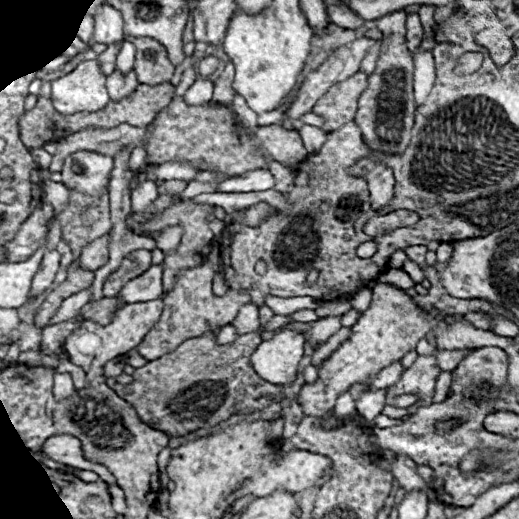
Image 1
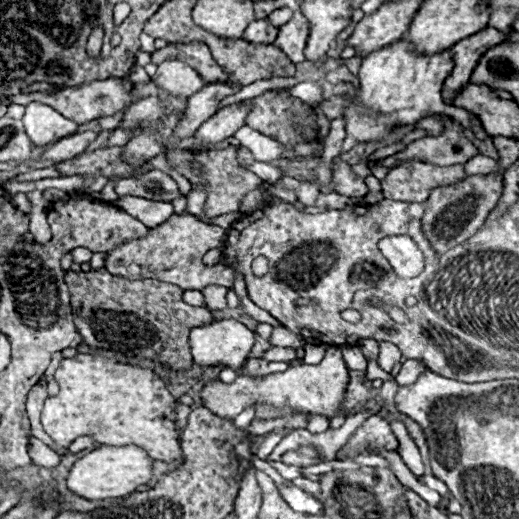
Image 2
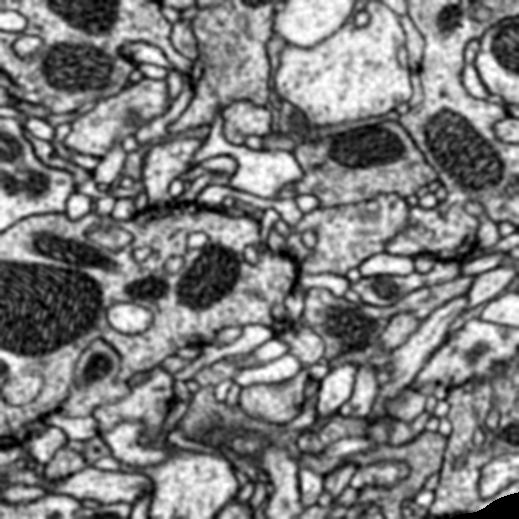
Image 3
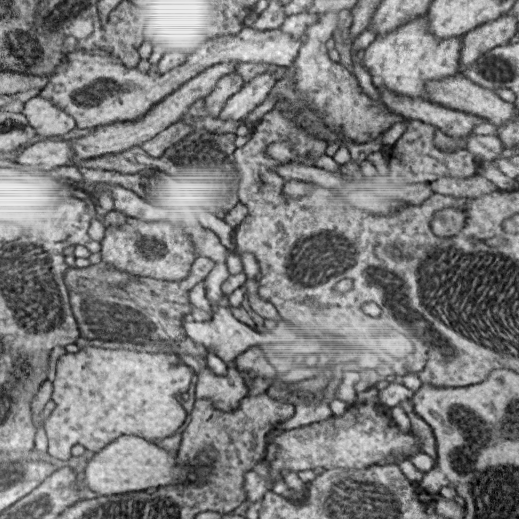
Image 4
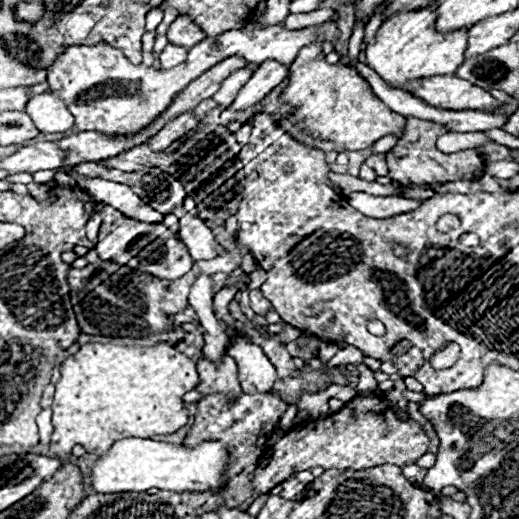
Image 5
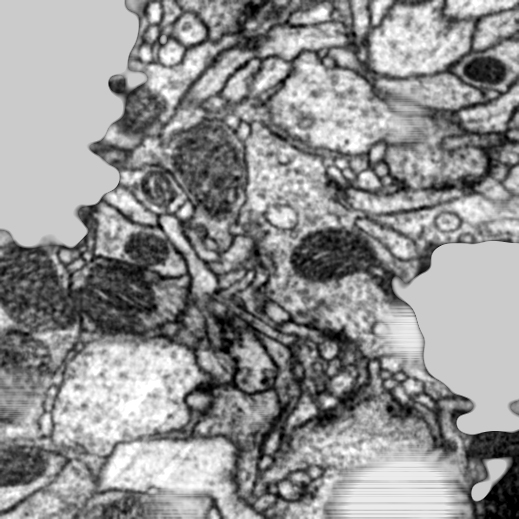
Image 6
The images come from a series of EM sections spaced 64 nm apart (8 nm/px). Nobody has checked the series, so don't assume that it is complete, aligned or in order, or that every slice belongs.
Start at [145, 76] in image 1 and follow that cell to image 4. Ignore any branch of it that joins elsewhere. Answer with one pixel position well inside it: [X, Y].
[295, 25]

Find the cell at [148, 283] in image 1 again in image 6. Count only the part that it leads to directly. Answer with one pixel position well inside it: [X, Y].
[135, 211]

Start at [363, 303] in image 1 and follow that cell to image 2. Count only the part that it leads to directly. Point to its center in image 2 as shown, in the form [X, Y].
[313, 353]

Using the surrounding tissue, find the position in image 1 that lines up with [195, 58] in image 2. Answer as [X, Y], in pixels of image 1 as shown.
[86, 139]

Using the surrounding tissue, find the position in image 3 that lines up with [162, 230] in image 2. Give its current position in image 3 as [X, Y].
[361, 252]

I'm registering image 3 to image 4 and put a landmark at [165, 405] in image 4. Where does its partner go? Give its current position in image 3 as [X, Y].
[295, 90]

